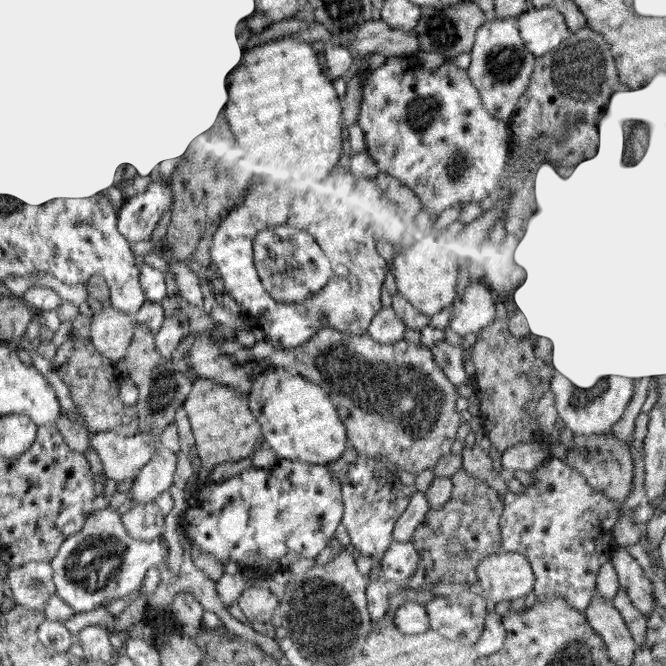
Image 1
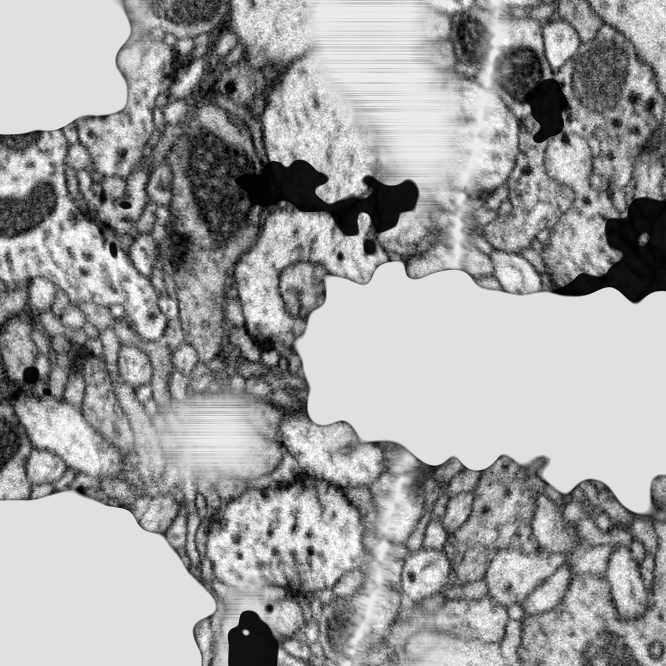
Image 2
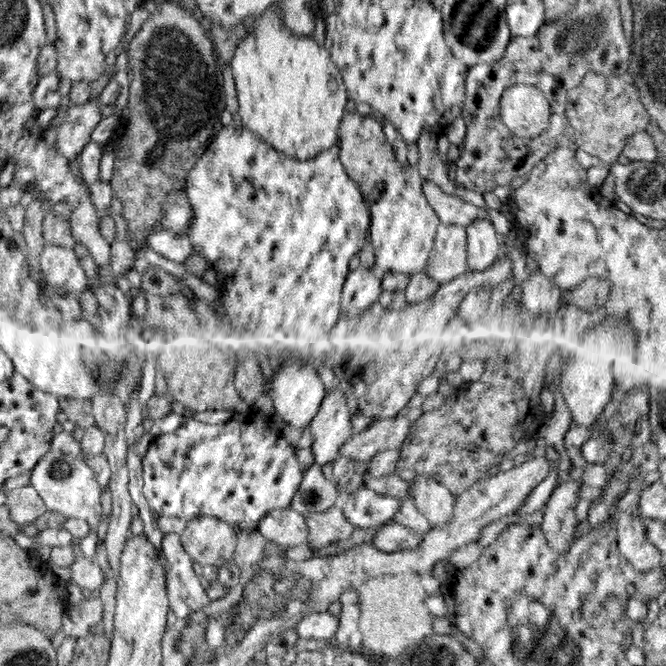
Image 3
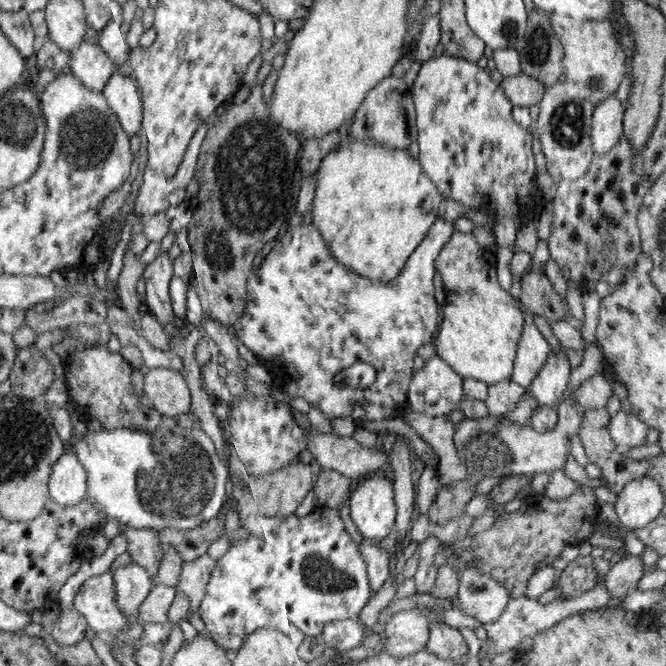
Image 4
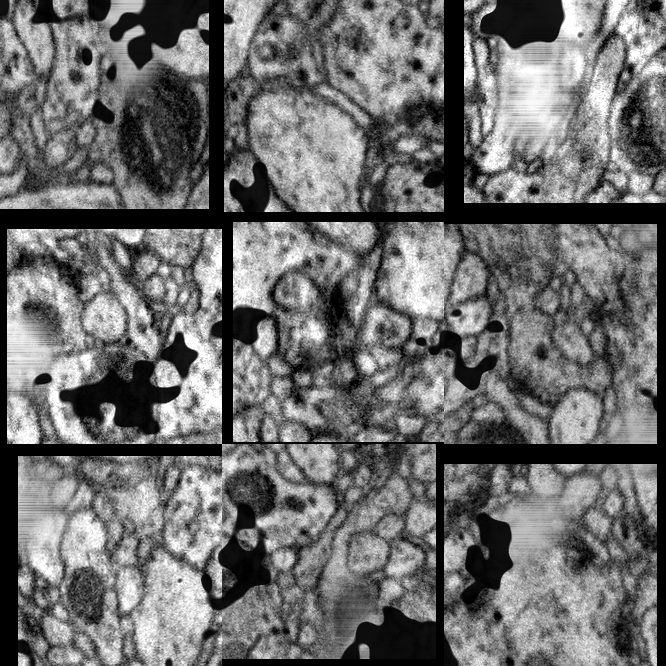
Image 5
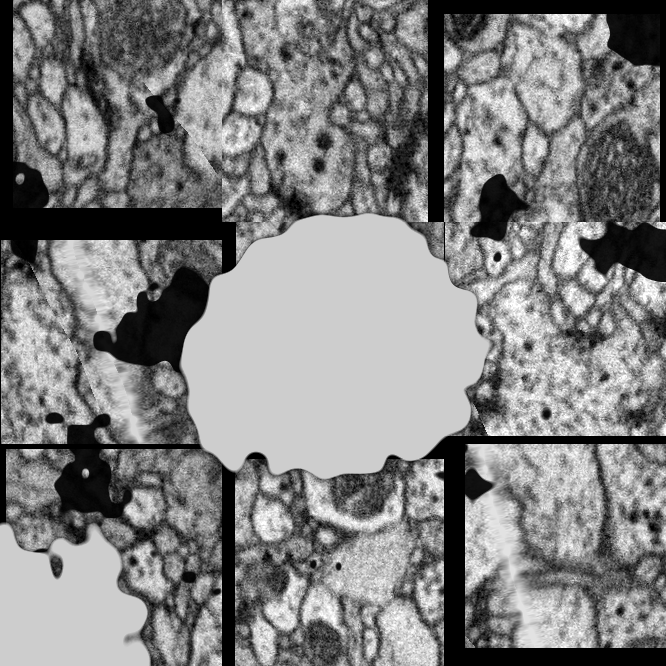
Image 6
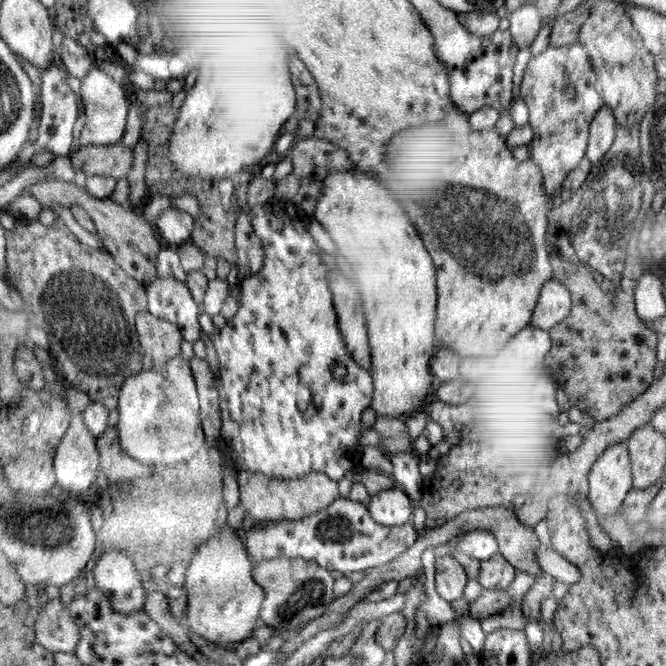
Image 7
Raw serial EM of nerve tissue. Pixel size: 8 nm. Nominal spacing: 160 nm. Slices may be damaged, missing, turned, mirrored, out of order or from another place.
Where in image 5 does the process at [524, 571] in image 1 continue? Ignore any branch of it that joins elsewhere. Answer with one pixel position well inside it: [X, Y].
[421, 518]

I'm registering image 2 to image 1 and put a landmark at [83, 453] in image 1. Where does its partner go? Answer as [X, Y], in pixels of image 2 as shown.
[105, 481]

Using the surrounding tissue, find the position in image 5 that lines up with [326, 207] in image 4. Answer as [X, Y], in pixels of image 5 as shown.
[253, 129]

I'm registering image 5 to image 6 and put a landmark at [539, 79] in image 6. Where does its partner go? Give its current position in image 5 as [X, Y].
[577, 23]

